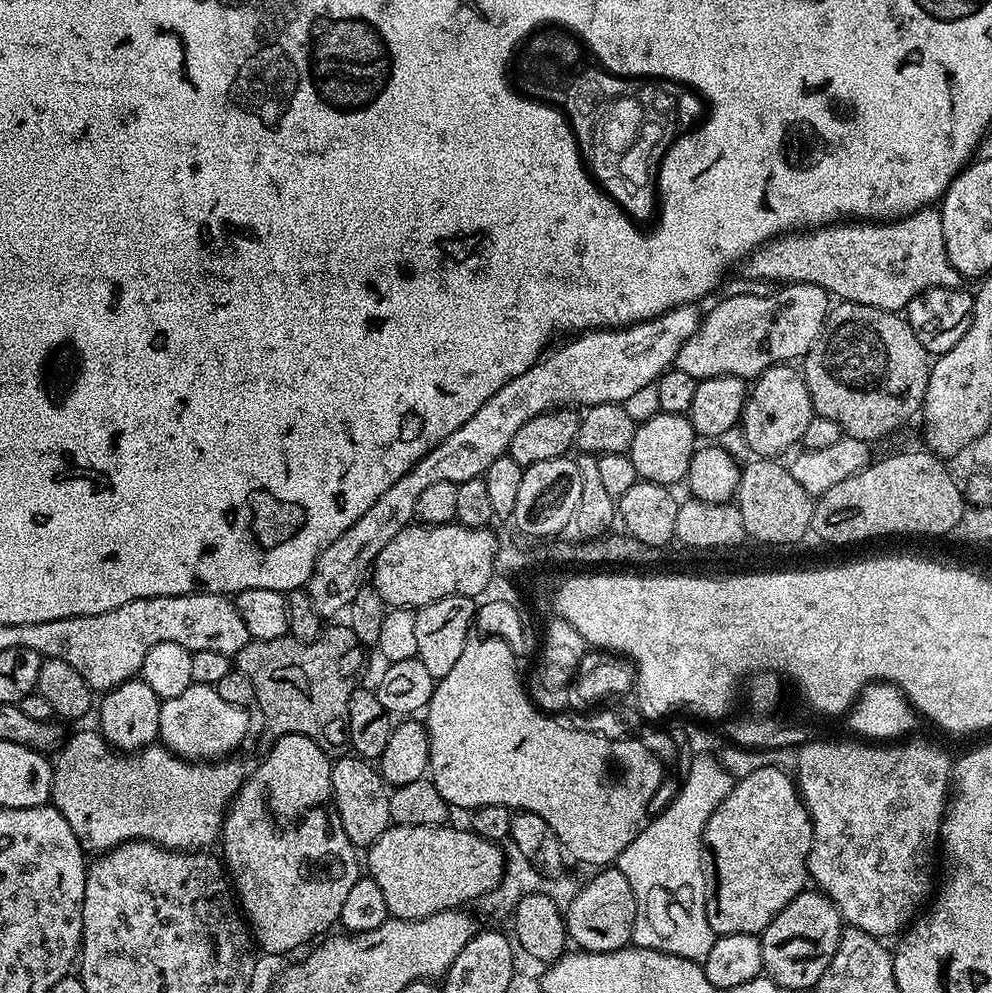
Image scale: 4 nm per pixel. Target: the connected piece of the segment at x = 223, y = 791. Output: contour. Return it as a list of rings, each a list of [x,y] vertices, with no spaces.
[[[96,730],[76,732],[67,740],[68,737],[54,756],[50,804],[57,808],[62,818],[66,818],[66,822],[70,822],[70,830],[74,830],[78,842],[88,854],[103,854],[128,840],[149,840],[151,844],[173,850],[211,849],[211,844],[215,845],[221,839],[229,805],[246,779],[244,764],[237,758],[193,762],[175,756],[163,746],[149,746],[139,752],[121,754]]]

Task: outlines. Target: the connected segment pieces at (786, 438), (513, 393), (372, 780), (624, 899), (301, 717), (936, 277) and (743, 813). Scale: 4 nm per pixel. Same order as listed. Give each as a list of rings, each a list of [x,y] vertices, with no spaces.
[[[787,363],[776,364],[751,381],[748,401],[744,404],[742,427],[749,453],[760,458],[776,458],[787,448],[795,449],[803,441],[806,426],[810,426],[812,403],[806,382],[799,371]]]
[[[683,304],[681,308],[672,308],[661,316],[644,320],[640,324],[630,324],[626,328],[598,328],[585,332],[569,339],[572,341],[562,345],[557,352],[549,351],[537,360],[534,366],[530,366],[526,374],[510,378],[510,382],[506,382],[506,386],[502,386],[502,390],[498,390],[494,398],[487,400],[465,424],[458,426],[458,430],[454,430],[450,438],[438,442],[434,450],[427,452],[409,472],[402,474],[402,478],[398,478],[398,482],[394,482],[394,486],[390,486],[390,490],[386,490],[386,494],[382,494],[382,498],[378,498],[378,502],[374,502],[374,506],[370,506],[370,510],[366,510],[366,514],[362,514],[362,518],[358,518],[358,522],[354,522],[354,526],[346,530],[346,534],[342,534],[337,540],[330,542],[326,550],[322,550],[306,585],[308,597],[316,604],[316,615],[321,618],[336,616],[339,612],[341,615],[350,606],[350,602],[354,602],[354,594],[358,594],[358,590],[365,583],[366,573],[378,558],[378,554],[382,554],[382,546],[386,546],[386,542],[390,542],[394,534],[413,523],[418,494],[422,494],[426,486],[435,486],[437,482],[458,485],[470,482],[470,478],[483,476],[486,470],[490,470],[490,462],[494,462],[494,458],[502,458],[507,453],[510,442],[514,442],[514,434],[518,434],[518,430],[522,430],[522,426],[530,422],[530,418],[538,418],[538,414],[568,410],[573,406],[623,404],[626,398],[630,398],[630,394],[635,394],[642,386],[655,384],[675,365],[676,355],[680,353],[680,347],[684,345],[686,338],[690,338],[690,334],[698,330],[702,319],[702,312],[698,309],[696,304]]]
[[[355,754],[341,755],[332,764],[332,800],[342,830],[355,846],[371,846],[392,824],[389,785],[384,783],[384,777],[369,761]]]
[[[608,866],[597,872],[599,873],[575,894],[570,908],[565,909],[567,937],[581,951],[610,953],[631,943],[634,922],[637,920],[637,899],[634,898],[630,882],[619,867]]]
[[[347,626],[325,627],[314,642],[298,642],[292,636],[279,636],[273,640],[249,639],[246,646],[236,653],[234,666],[242,670],[254,685],[255,707],[264,715],[264,724],[272,738],[284,735],[305,735],[332,758],[339,757],[349,743],[348,715],[350,694],[358,687],[356,675],[364,664],[365,645],[354,638],[354,630]]]
[[[932,206],[919,208],[909,216],[893,218],[887,222],[833,222],[811,231],[786,232],[755,248],[744,266],[745,274],[752,280],[781,280],[779,283],[784,286],[813,284],[825,288],[837,301],[874,306],[895,313],[907,309],[910,301],[926,290],[960,288],[962,284],[960,273],[954,270],[946,254],[939,211]]]
[[[756,768],[753,772],[746,773],[741,780],[739,777],[733,783],[730,794],[726,794],[726,798],[718,806],[718,810],[714,810],[714,814],[710,814],[710,818],[706,822],[704,827],[704,846],[707,855],[710,857],[710,864],[712,860],[713,866],[716,867],[716,880],[714,876],[714,887],[709,891],[708,901],[706,902],[706,914],[708,915],[710,926],[716,931],[717,936],[725,936],[726,934],[759,934],[763,932],[764,928],[770,926],[770,922],[775,916],[798,893],[805,891],[806,881],[809,879],[808,855],[812,845],[812,820],[808,817],[808,809],[804,807],[803,799],[798,791],[797,781],[789,773],[788,776],[780,768]]]

